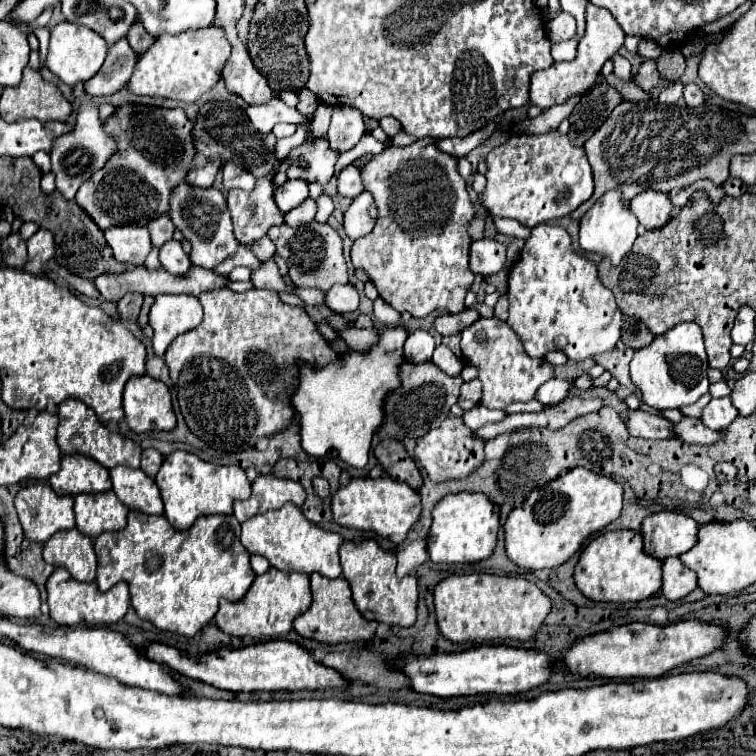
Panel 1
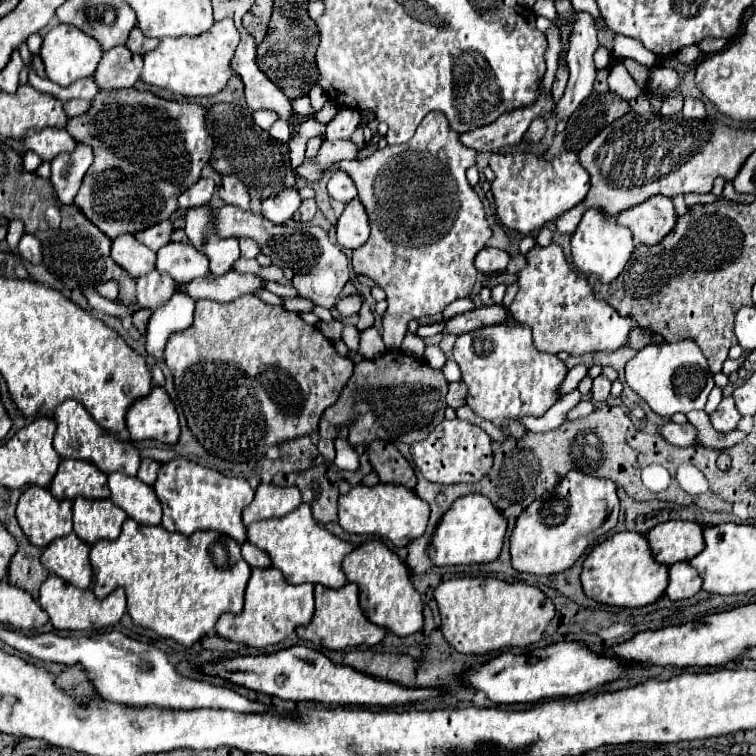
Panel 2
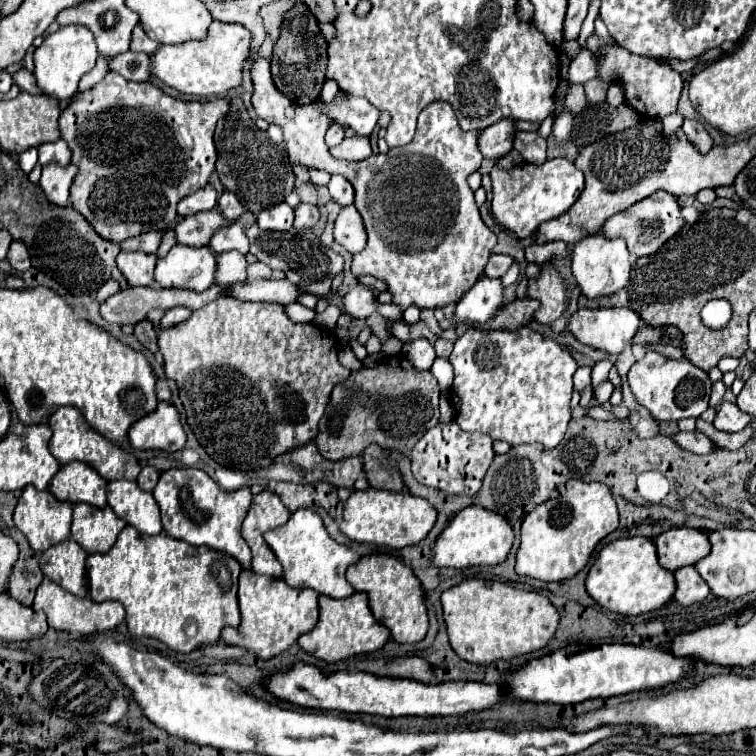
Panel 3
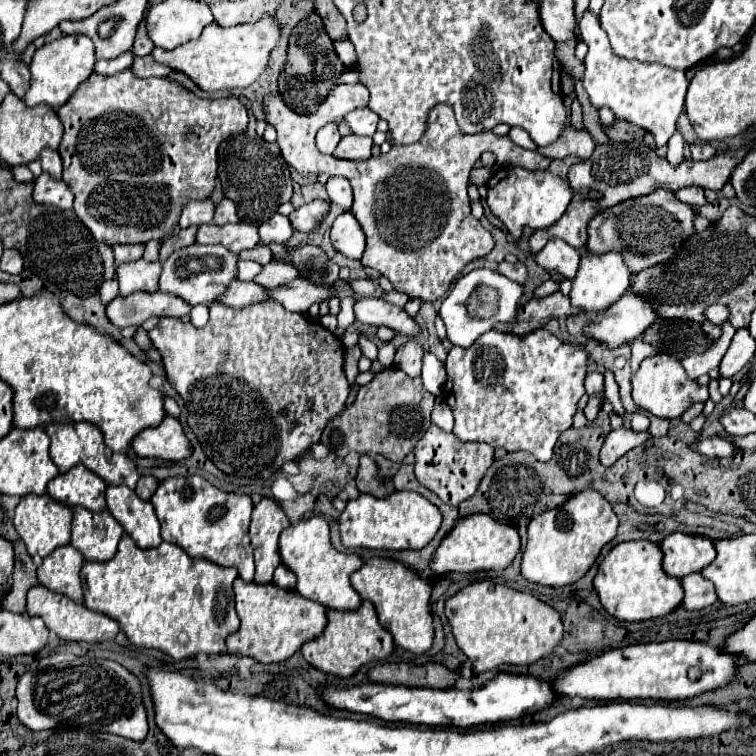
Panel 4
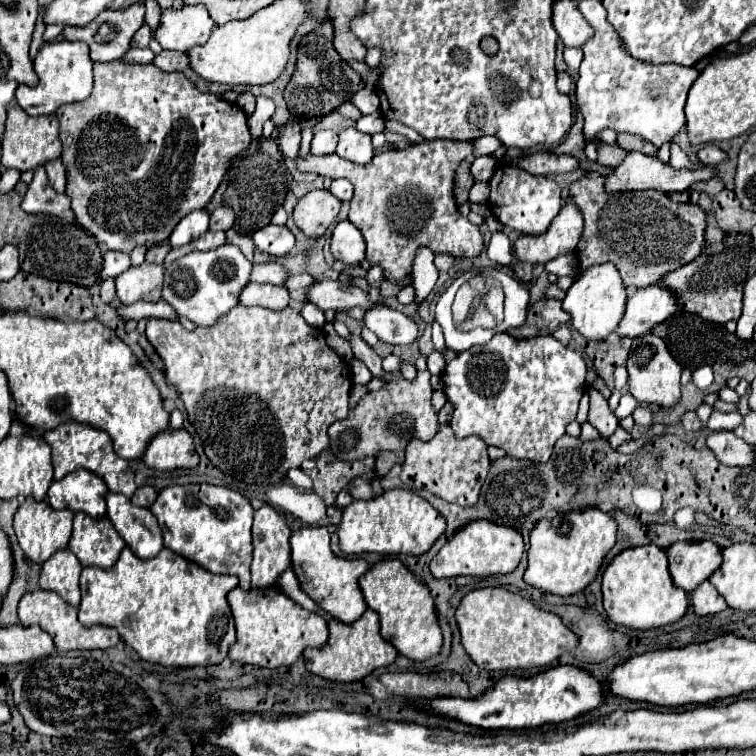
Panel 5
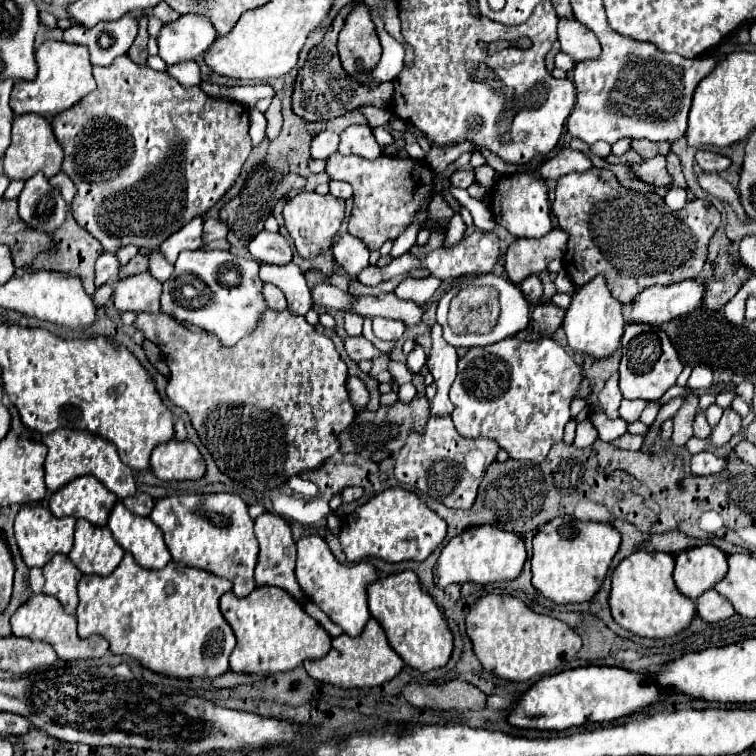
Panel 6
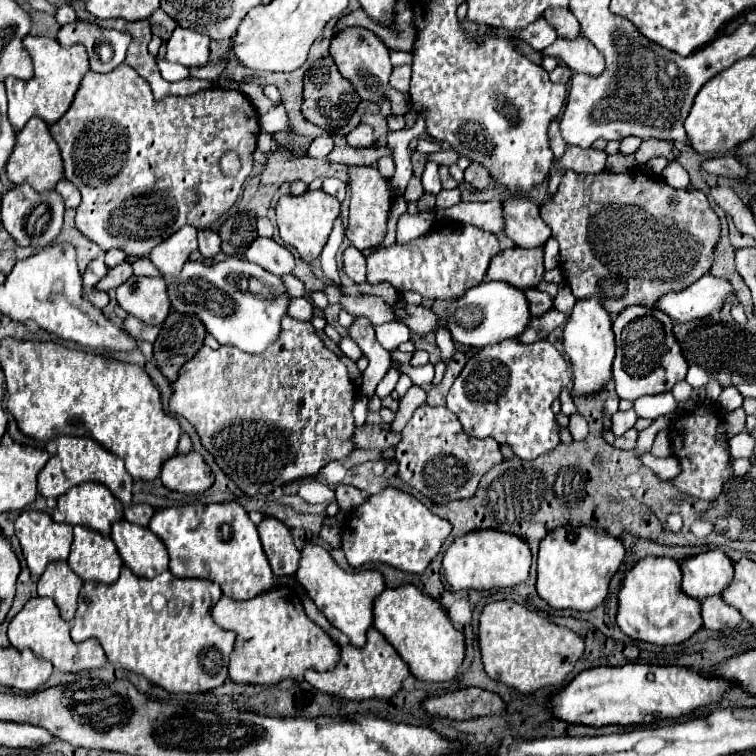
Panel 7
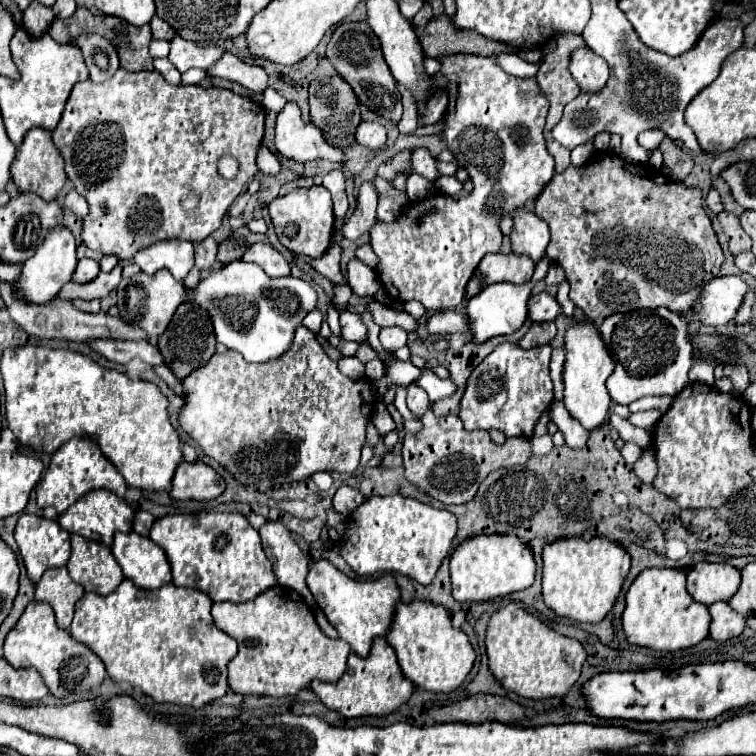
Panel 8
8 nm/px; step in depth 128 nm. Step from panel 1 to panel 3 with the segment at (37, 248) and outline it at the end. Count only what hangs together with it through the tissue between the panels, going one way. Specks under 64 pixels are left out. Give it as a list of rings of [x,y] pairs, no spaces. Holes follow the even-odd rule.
[[[12,242],[8,250],[8,262],[16,272],[26,272],[30,268],[30,256],[26,246],[20,242]]]

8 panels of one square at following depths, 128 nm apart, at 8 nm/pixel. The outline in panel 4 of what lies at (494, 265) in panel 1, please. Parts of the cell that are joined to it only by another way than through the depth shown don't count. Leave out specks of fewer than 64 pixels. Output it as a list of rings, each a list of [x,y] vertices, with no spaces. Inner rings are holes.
[[[502,262],[498,266],[498,272],[504,274],[506,278],[518,282],[518,284],[524,284],[528,280],[528,268],[522,264],[522,262],[516,262],[516,264],[508,264],[508,262]]]

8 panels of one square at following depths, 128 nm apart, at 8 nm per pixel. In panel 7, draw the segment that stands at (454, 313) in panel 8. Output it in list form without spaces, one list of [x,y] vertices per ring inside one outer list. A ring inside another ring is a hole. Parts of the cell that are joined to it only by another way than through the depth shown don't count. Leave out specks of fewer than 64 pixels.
[[[408,304],[402,314],[404,314],[406,326],[412,332],[420,334],[420,336],[426,336],[426,334],[430,334],[430,332],[440,328],[440,318],[432,310],[428,310],[424,306],[410,306]]]

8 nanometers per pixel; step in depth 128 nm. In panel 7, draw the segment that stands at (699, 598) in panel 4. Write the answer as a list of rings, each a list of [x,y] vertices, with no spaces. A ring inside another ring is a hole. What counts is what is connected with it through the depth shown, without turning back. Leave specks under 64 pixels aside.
[[[710,596],[702,602],[704,628],[720,632],[724,628],[736,628],[742,622],[742,614],[736,608],[728,606],[720,596]]]

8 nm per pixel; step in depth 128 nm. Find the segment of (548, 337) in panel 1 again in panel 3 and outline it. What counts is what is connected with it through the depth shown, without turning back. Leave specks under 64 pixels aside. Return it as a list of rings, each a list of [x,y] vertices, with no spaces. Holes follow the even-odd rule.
[[[550,262],[542,264],[542,272],[536,280],[528,280],[528,296],[542,304],[534,314],[540,324],[554,322],[566,310],[566,284],[560,280]],[[580,308],[570,318],[566,330],[582,344],[608,354],[620,354],[642,324],[638,312],[632,312],[630,308]]]

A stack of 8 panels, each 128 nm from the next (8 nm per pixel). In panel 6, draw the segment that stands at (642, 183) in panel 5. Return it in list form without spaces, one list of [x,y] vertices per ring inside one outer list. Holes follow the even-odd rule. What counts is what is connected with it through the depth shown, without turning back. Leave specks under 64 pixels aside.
[[[654,156],[650,160],[644,160],[642,164],[634,166],[632,172],[642,178],[644,182],[652,182],[656,186],[664,186],[670,182],[668,174],[666,174],[666,162],[664,162],[664,156]]]

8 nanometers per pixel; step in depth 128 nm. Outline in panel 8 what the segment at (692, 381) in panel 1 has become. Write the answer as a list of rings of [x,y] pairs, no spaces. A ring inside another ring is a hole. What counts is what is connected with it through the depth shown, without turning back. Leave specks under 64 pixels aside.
[[[668,308],[636,310],[628,314],[612,314],[598,328],[616,368],[608,380],[610,398],[628,406],[644,396],[676,396],[690,380],[686,378],[692,366],[692,342],[688,320]]]

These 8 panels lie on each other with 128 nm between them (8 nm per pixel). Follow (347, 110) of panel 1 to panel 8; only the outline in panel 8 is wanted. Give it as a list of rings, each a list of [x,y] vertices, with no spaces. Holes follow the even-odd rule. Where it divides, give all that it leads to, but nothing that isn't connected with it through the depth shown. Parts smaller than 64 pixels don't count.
[[[288,102],[278,114],[274,144],[284,158],[292,158],[300,164],[318,158],[340,164],[346,162],[346,156],[340,148],[328,146],[322,138],[322,132],[314,124],[306,124],[302,120],[300,108],[294,102]]]

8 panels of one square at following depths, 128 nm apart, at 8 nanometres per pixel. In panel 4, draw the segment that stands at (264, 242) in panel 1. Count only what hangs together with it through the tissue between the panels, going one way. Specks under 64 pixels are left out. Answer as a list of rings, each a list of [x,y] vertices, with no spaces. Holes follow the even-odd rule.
[[[232,224],[232,226],[200,226],[196,232],[196,244],[222,244],[234,254],[258,244],[258,226]]]

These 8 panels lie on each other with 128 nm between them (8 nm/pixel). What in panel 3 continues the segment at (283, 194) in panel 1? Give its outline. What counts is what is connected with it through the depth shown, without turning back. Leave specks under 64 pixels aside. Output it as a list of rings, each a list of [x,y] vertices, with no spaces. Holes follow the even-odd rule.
[[[282,202],[260,212],[258,228],[272,232],[288,232],[292,228],[292,220],[294,220],[294,210]]]

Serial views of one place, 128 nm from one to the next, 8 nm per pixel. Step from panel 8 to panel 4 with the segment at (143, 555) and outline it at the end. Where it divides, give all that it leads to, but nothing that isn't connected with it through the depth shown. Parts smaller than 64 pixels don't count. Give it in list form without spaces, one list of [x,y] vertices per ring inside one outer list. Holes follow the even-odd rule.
[[[108,486],[106,504],[110,514],[118,520],[124,532],[136,542],[138,548],[156,548],[160,538],[160,522],[150,502],[144,502],[128,486]]]

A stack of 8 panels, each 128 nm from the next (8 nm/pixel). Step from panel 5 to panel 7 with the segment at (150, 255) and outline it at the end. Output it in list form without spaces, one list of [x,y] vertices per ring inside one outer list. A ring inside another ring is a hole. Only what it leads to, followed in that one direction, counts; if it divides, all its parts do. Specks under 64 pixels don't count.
[[[122,262],[122,264],[110,268],[108,274],[100,280],[100,284],[96,284],[96,288],[108,292],[108,290],[112,290],[112,288],[118,288],[118,286],[120,286],[122,282],[126,282],[130,276],[132,276],[130,264],[128,264],[128,262]]]

